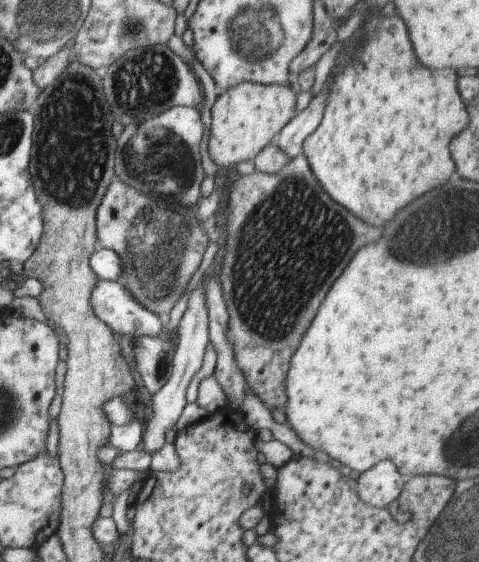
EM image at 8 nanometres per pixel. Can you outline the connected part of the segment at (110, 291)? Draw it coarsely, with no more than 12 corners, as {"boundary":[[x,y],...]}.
{"boundary":[[99,280],[97,317],[130,341],[162,332],[156,312],[119,280]]}

